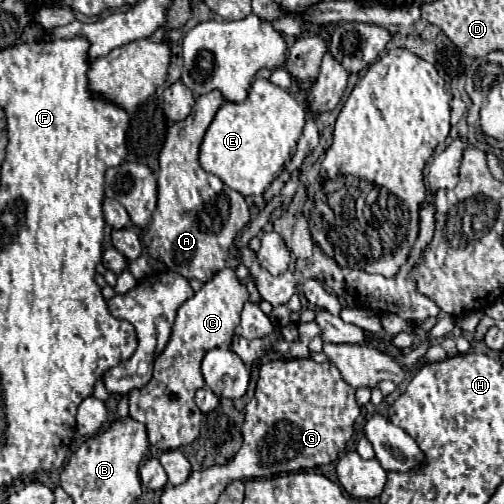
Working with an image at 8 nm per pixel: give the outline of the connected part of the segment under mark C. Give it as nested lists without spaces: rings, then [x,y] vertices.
[[[225,267],[179,307],[171,339],[165,351],[153,363],[153,379],[143,389],[129,393],[129,415],[147,427],[151,445],[169,451],[189,445],[199,437],[201,411],[197,409],[193,397],[195,391],[205,385],[201,375],[201,359],[209,349],[231,343],[247,299],[247,287],[237,279],[235,269]]]

